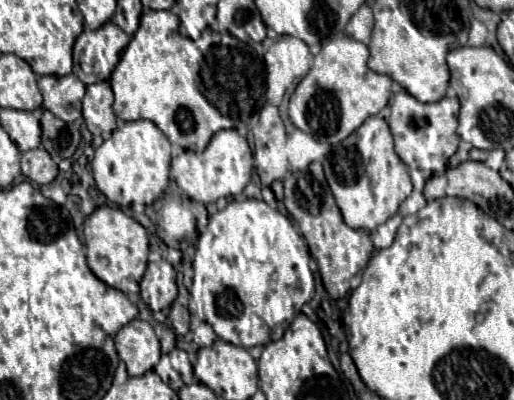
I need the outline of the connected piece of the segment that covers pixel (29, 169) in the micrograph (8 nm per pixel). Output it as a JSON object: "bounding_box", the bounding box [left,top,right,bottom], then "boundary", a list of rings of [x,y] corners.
{"bounding_box":[20,147,58,185],"boundary":[[[42,147],[24,151],[20,159],[20,167],[22,167],[22,173],[38,185],[50,183],[58,173],[58,165],[52,161],[52,157]]]}

